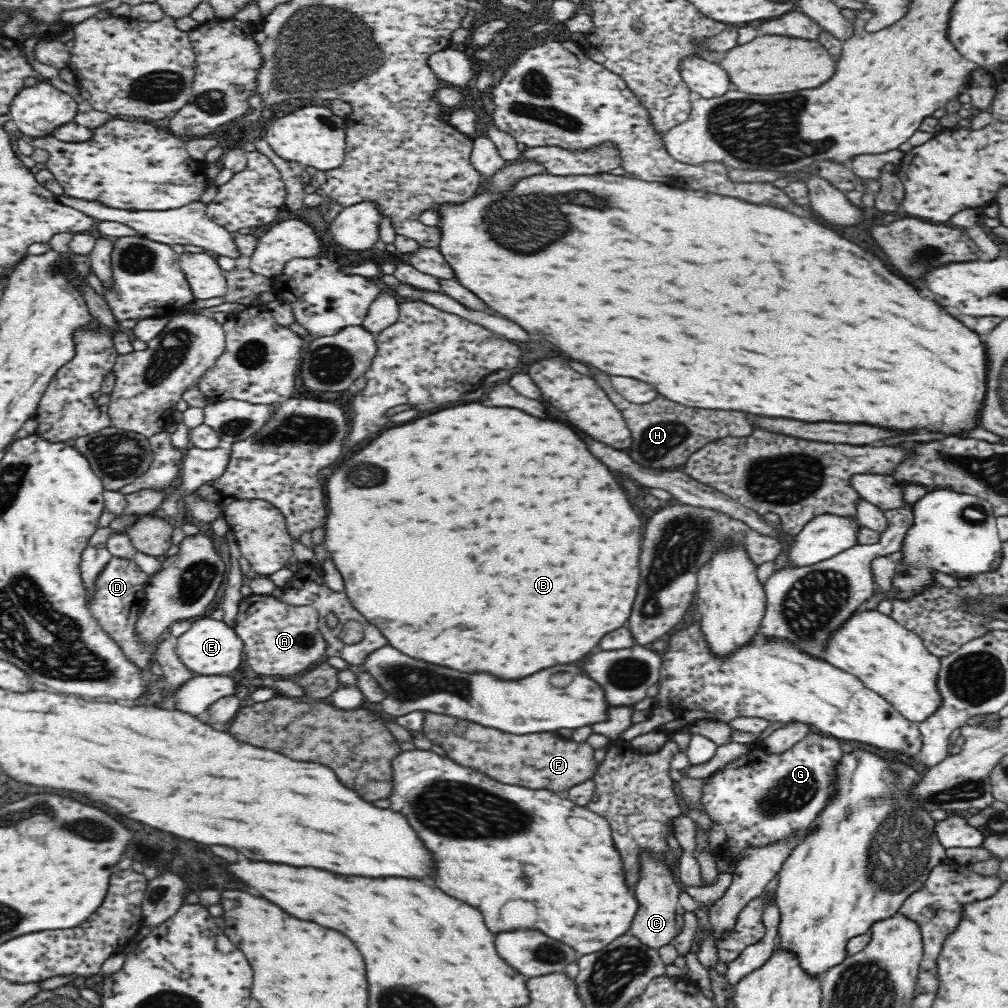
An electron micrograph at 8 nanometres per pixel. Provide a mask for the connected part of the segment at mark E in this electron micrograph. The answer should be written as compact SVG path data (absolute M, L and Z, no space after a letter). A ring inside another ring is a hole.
M211 617L196 618L189 630L172 640L180 660L198 675L230 675L230 672L240 668L245 658L244 643L234 627Z

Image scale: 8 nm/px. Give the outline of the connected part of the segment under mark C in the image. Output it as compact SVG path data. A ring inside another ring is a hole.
M644 851L641 856L640 878L634 888L634 898L639 902L640 910L636 911L629 935L636 936L637 940L650 948L659 949L671 944L678 936L678 916L681 915L678 902L680 888L674 879L673 870L664 861L650 856L650 851Z

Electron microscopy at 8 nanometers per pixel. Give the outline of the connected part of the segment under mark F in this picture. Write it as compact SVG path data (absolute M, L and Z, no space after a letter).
M424 711L422 731L433 744L440 745L452 761L476 768L498 782L522 784L524 788L548 789L565 795L573 786L582 785L596 774L595 749L586 742L562 740L554 732L538 732L534 736L510 736L496 728L482 728L460 718Z

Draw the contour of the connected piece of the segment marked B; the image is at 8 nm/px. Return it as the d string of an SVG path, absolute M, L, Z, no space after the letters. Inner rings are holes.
M484 404L446 408L410 424L384 430L368 446L342 460L338 468L334 467L327 477L326 488L330 502L327 500L329 514L322 524L324 547L343 576L345 593L352 606L382 631L388 644L412 658L422 658L468 674L490 672L502 680L516 680L554 664L584 660L606 632L624 626L630 616L636 598L636 584L640 582L640 520L608 466L592 456L588 446L568 426L534 418L518 408L494 408Z

